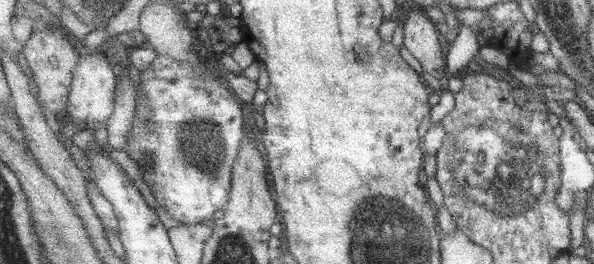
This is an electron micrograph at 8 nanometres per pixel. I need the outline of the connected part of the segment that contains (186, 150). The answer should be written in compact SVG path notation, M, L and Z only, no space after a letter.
M159 54L143 73L141 97L138 97L136 121L130 131L131 145L125 151L138 155L137 163L142 177L149 185L156 202L170 217L187 226L212 223L215 211L225 210L230 203L234 183L234 167L237 163L245 134L243 107L237 103L235 94L221 85L221 81L201 79L189 62Z

